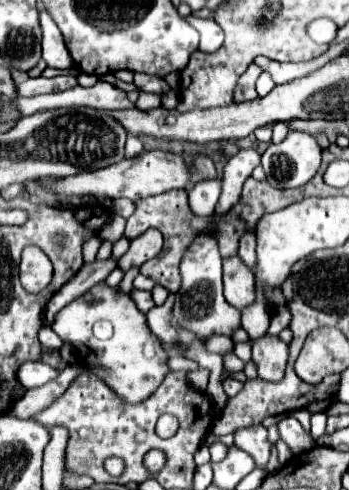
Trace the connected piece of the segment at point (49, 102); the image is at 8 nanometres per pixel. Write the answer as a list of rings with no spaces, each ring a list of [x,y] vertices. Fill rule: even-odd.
[[[98,81],[94,87],[72,87],[68,91],[60,91],[60,93],[52,93],[52,95],[38,95],[32,99],[24,99],[20,97],[16,107],[20,109],[22,115],[32,115],[38,113],[42,109],[56,109],[56,107],[76,107],[76,105],[86,105],[86,107],[94,107],[94,109],[128,109],[132,107],[132,103],[126,97],[126,91]]]

